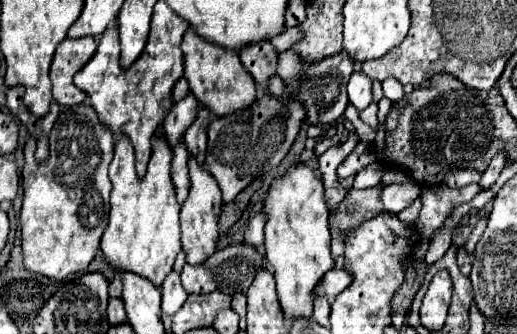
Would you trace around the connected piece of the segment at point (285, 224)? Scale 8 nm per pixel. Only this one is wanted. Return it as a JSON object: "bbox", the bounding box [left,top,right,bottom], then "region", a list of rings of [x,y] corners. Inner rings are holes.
{"bbox":[263,162,333,318],"region":[[[303,162],[291,164],[291,168],[281,178],[275,178],[267,190],[263,212],[267,216],[267,262],[277,280],[279,304],[287,318],[309,318],[313,312],[313,288],[323,274],[333,268],[333,258],[329,252],[331,234],[327,226],[329,206],[321,178]]]}

